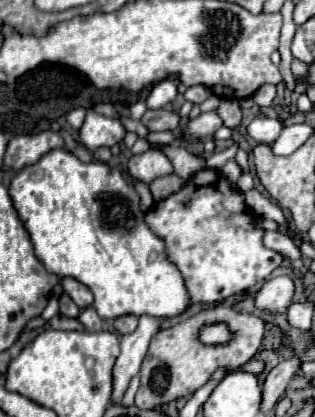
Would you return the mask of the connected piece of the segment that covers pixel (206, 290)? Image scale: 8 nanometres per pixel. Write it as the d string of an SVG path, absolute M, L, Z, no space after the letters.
M197 171L181 191L153 203L145 213L147 227L163 239L165 253L177 265L189 293L189 305L215 303L265 281L283 257L263 245L265 229L257 227L245 195L235 191L221 171Z

